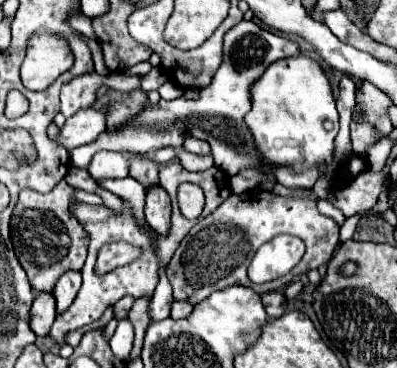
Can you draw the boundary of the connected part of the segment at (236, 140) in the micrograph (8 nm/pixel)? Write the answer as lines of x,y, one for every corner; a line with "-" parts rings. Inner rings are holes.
240,21
238,25
234,25
232,29
228,29
228,33
224,35
224,57
222,57
222,65
216,71
216,77
212,79
210,87
200,89
200,97
190,101
190,99
174,99
174,101
160,101
156,109
154,105
146,107
136,119
132,119
126,127
122,127
122,131
114,131
114,133
104,133
100,135
100,139
96,139
96,143
90,145
82,145
70,151
70,159
72,165
78,169
88,169
92,157
96,151
118,151
118,153
148,153
152,149
160,149
160,147
180,147
186,135
194,135
198,139
206,139
212,147
212,155
214,155
214,163
216,167
224,169
228,175
236,175
240,169
256,169
260,167
260,163
256,163
256,151
254,151
254,143
252,143
252,135
248,135
248,127
244,125
244,115
250,111
252,103
250,103
250,93
252,93
252,85
260,79
260,75
268,69
268,65
272,65
278,59
284,57
296,57
300,53
300,47
294,41
288,41
284,37
278,37
266,29
262,29
260,25
256,25
254,21

